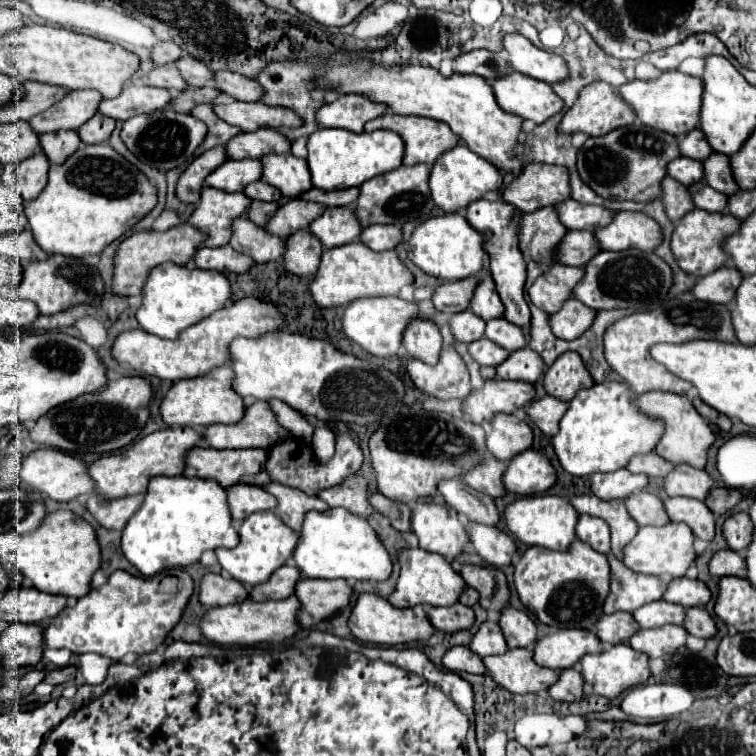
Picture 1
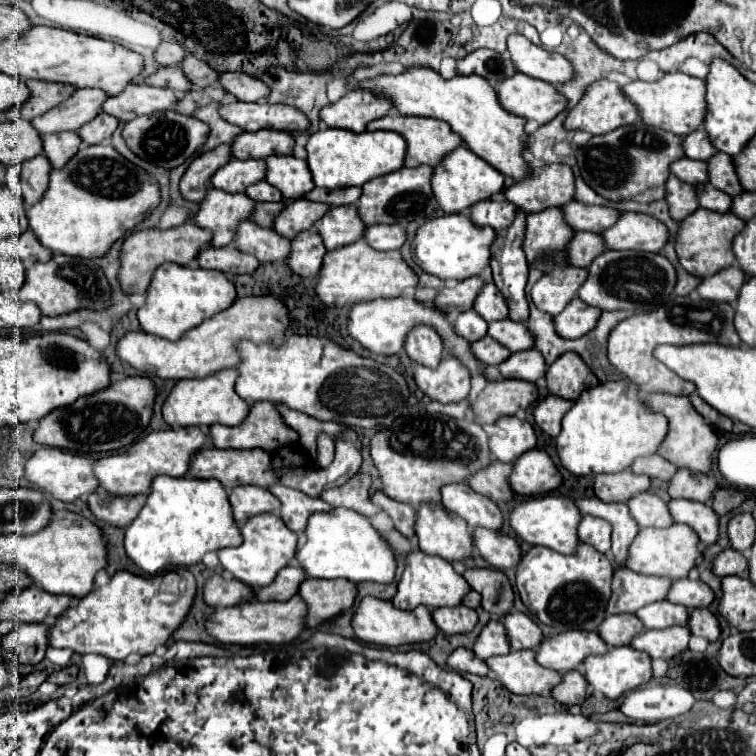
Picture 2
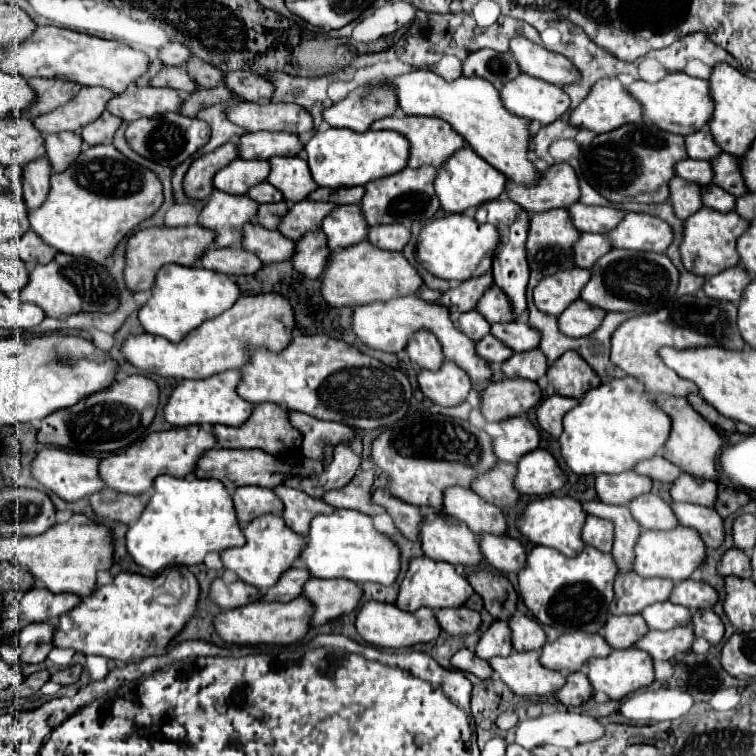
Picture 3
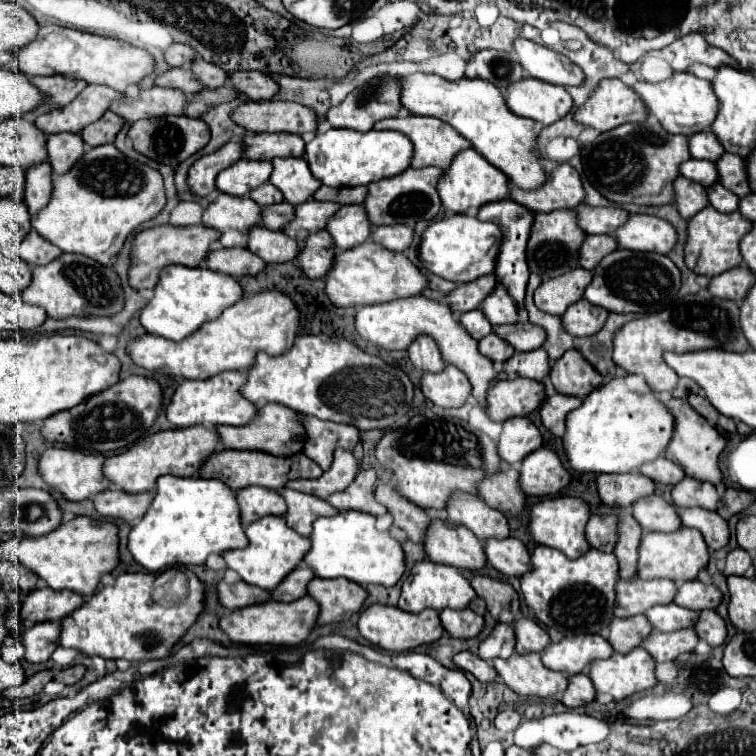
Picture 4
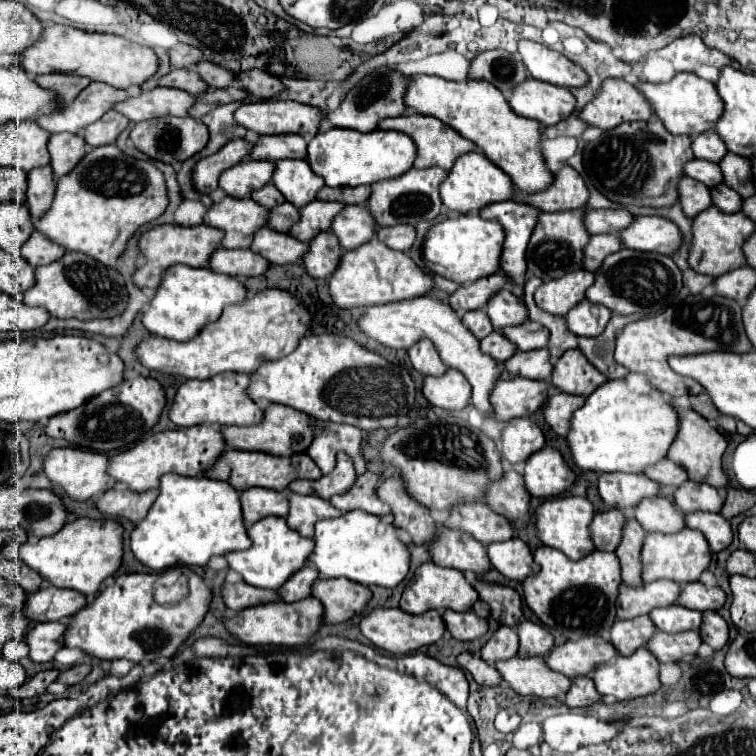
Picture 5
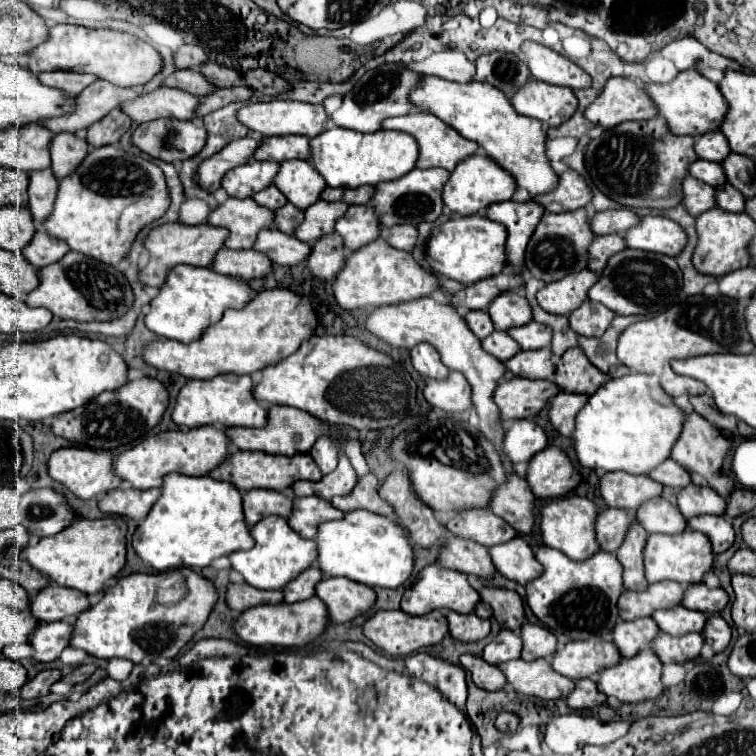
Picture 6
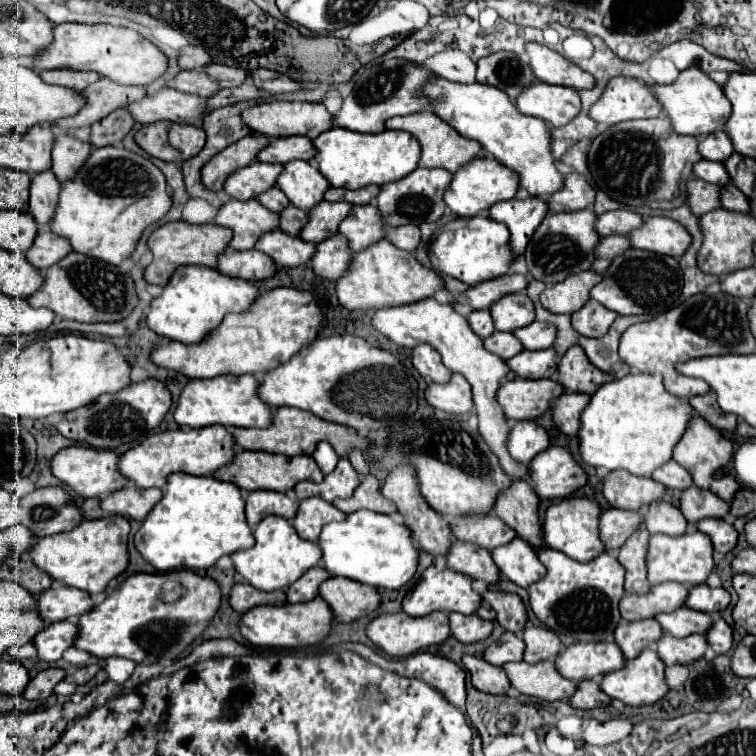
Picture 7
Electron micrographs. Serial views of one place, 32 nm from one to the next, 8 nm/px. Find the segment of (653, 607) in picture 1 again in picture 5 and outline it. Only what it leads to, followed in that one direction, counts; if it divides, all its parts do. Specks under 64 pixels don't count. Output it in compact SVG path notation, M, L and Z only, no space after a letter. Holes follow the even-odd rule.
M676 604L668 608L654 608L650 612L650 618L658 630L668 632L668 634L698 630L702 624L702 614L698 610L688 610Z

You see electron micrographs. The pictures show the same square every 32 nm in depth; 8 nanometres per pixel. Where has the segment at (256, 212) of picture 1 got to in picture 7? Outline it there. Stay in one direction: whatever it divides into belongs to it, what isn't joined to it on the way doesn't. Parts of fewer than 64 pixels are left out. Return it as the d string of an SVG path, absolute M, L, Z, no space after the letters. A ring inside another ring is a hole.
M288 206L284 208L284 212L280 212L280 230L284 230L286 234L298 236L306 222L308 222L308 212L296 206Z

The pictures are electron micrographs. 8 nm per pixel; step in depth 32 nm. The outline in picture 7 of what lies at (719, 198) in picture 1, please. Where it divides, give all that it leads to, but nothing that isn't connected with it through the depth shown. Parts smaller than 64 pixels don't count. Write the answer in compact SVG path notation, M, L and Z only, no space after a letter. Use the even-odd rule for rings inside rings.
M728 184L722 188L722 208L734 210L734 212L750 212L750 198L746 198L734 184Z

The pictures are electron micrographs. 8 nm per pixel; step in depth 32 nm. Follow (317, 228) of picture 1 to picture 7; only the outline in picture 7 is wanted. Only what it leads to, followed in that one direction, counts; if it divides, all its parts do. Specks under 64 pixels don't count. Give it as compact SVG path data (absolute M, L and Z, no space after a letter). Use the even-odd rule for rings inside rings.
M354 206L348 218L340 224L340 234L350 240L350 248L354 252L362 252L370 244L380 242L384 238L384 220L376 206Z

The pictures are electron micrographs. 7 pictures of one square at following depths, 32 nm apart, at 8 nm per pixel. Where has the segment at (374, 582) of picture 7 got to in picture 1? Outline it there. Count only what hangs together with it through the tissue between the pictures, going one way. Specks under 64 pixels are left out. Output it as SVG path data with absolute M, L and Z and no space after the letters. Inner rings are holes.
M330 508L326 512L308 512L300 544L294 550L296 566L308 578L344 578L344 580L376 580L384 582L392 574L392 558L382 540L366 518L352 514L346 508Z

